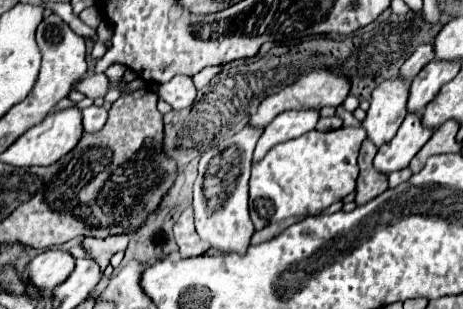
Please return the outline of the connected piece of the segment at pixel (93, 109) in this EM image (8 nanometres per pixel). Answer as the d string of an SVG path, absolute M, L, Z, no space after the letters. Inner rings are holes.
M90 106L82 110L84 116L84 130L86 132L98 132L108 118L108 108L106 106Z

